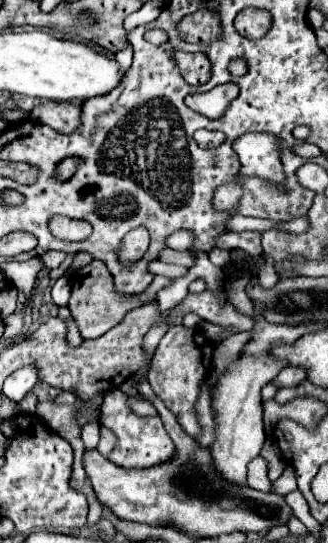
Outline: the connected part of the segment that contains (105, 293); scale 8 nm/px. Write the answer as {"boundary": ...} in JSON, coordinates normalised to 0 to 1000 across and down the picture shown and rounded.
{"boundary":[[[277,483],[271,490],[259,490],[223,505],[223,519],[216,519],[223,534],[216,534],[216,549],[210,549],[204,567],[223,582],[223,589],[235,593],[235,604],[259,626],[302,622],[308,615],[320,615],[326,608],[357,600],[393,571],[412,571],[448,556],[476,554],[479,538],[521,521],[521,516],[500,508],[470,506],[460,527],[436,541],[405,545],[405,549],[381,549],[381,545],[363,545],[345,538],[332,516],[345,516],[345,508],[320,490],[308,490],[308,483]]]}

